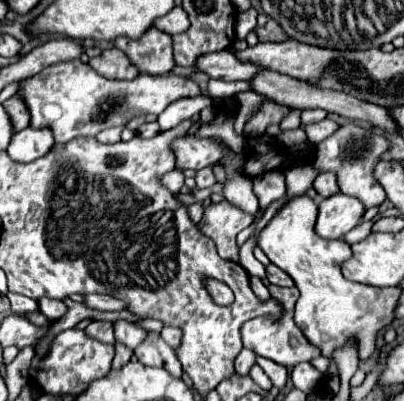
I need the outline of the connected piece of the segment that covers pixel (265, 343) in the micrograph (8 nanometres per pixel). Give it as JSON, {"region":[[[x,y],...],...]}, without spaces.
{"region":[[[268,284],[270,295],[280,306],[282,306],[282,314],[278,320],[274,320],[272,316],[258,316],[254,320],[248,320],[242,326],[242,342],[246,348],[254,350],[258,356],[270,358],[286,368],[292,368],[300,362],[310,362],[312,358],[318,356],[318,350],[314,350],[314,346],[310,346],[310,342],[306,342],[306,336],[302,334],[302,330],[298,330],[298,326],[294,324],[294,304],[298,300],[298,288],[279,287]]]}

